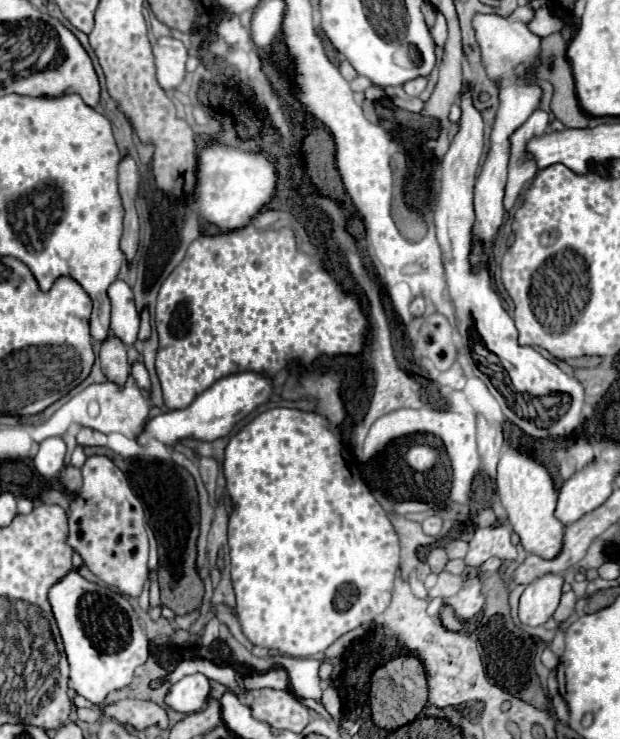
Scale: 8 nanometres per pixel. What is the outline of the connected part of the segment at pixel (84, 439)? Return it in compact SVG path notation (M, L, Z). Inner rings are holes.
M80 428L80 432L78 432L78 444L82 448L84 446L106 446L106 436L104 434L98 434L96 430Z

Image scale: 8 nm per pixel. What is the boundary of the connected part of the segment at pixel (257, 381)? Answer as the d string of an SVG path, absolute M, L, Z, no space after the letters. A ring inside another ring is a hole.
M240 372L226 376L218 380L214 386L210 386L206 392L202 392L188 408L182 410L170 410L166 414L158 414L150 418L144 426L144 430L138 434L136 442L146 444L150 440L158 440L162 444L176 444L184 438L196 438L204 442L218 440L222 436L228 436L230 430L244 420L252 410L256 410L260 404L264 404L272 396L272 380L264 378L262 374L254 372Z

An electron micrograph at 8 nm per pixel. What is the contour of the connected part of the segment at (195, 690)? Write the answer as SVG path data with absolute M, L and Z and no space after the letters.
M192 674L170 684L164 702L180 714L192 714L202 710L208 694L210 694L208 678L204 674Z

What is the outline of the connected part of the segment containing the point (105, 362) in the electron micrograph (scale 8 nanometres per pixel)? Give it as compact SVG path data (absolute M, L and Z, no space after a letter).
M110 334L110 338L106 342L102 342L100 366L102 366L102 372L108 382L116 384L118 388L124 388L124 384L130 376L130 362L126 356L126 346L114 334Z

